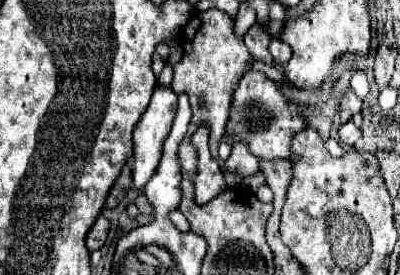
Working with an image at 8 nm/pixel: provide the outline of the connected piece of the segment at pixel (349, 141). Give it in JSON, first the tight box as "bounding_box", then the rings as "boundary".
{"bounding_box":[339,122,361,146],"boundary":[[[347,122],[339,128],[339,140],[347,146],[353,146],[357,140],[361,138],[361,130],[353,124],[353,122]]]}

